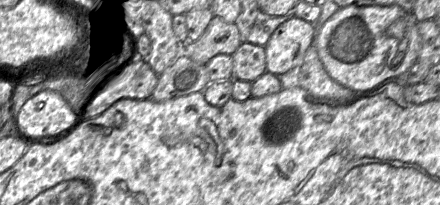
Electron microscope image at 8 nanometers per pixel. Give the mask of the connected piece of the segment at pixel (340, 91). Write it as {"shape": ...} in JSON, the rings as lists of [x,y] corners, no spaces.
{"shape":[[[314,41],[303,63],[278,77],[283,88],[300,87],[320,100],[326,97],[351,99],[363,94],[339,84],[330,77],[320,60]]]}

